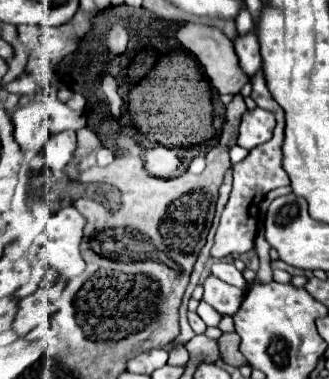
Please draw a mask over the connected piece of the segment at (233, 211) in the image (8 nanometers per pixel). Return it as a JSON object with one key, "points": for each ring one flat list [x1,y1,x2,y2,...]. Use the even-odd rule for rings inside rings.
{"points":[[259,70,253,78,251,78,251,98,257,102,257,106,271,110,277,118,277,128,275,134,271,138,271,142,265,142,257,148,253,148,249,152,249,156,233,166,233,190,229,196,229,202,221,214,221,222,215,234,215,244,211,248,211,256,213,258,225,258,231,254,243,254,249,252,255,246,255,232,257,232,257,214,259,214,259,204,265,198,265,194,273,188,279,186,287,186,289,184,289,176,283,172,281,166,281,142,283,142,283,128,285,128,285,118,283,118,283,108,273,100,267,84,265,84,265,76,263,70]]}

